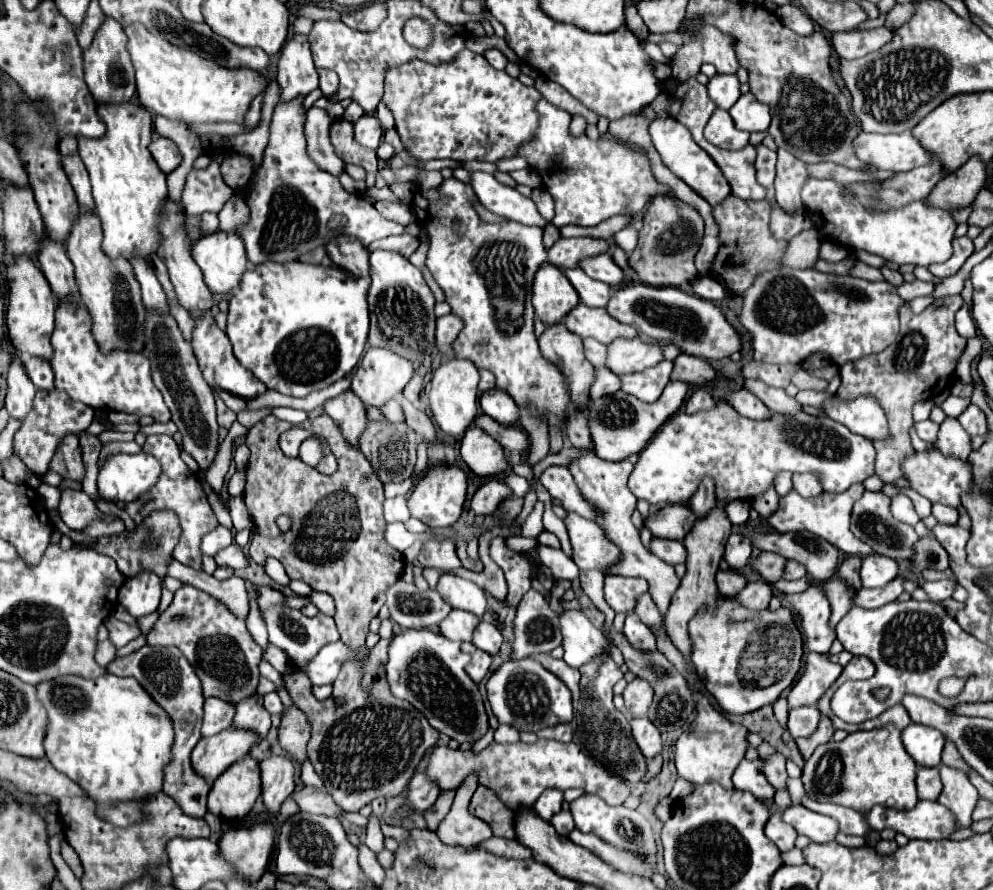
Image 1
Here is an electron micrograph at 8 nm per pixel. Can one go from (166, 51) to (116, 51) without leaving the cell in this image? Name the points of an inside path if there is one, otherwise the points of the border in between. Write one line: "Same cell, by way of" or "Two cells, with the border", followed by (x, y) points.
Two cells, with the border (123, 27), (124, 32), (127, 36), (126, 48), (128, 54), (130, 55), (135, 70), (135, 81), (137, 90), (136, 100)

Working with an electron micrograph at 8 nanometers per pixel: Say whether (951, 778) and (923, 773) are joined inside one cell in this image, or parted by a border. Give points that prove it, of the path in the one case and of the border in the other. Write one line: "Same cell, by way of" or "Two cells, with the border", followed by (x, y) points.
Two cells, with the border (937, 801), (938, 796), (940, 796), (943, 790), (943, 784), (939, 767)

